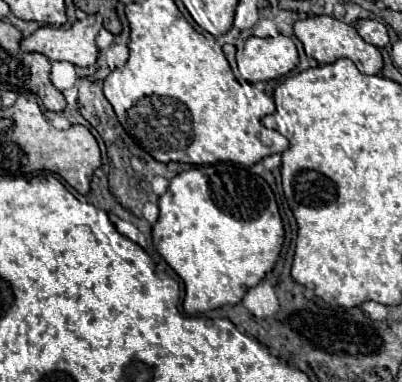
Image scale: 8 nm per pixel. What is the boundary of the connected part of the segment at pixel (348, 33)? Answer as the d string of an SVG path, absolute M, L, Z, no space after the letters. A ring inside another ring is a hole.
M315 16L315 18L307 18L307 20L299 20L295 22L295 36L301 40L305 54L307 55L312 67L312 59L319 64L333 64L339 58L349 58L355 62L355 66L363 72L363 74L379 74L383 70L383 58L379 48L375 48L373 44L367 44L353 26L333 18L333 16Z

